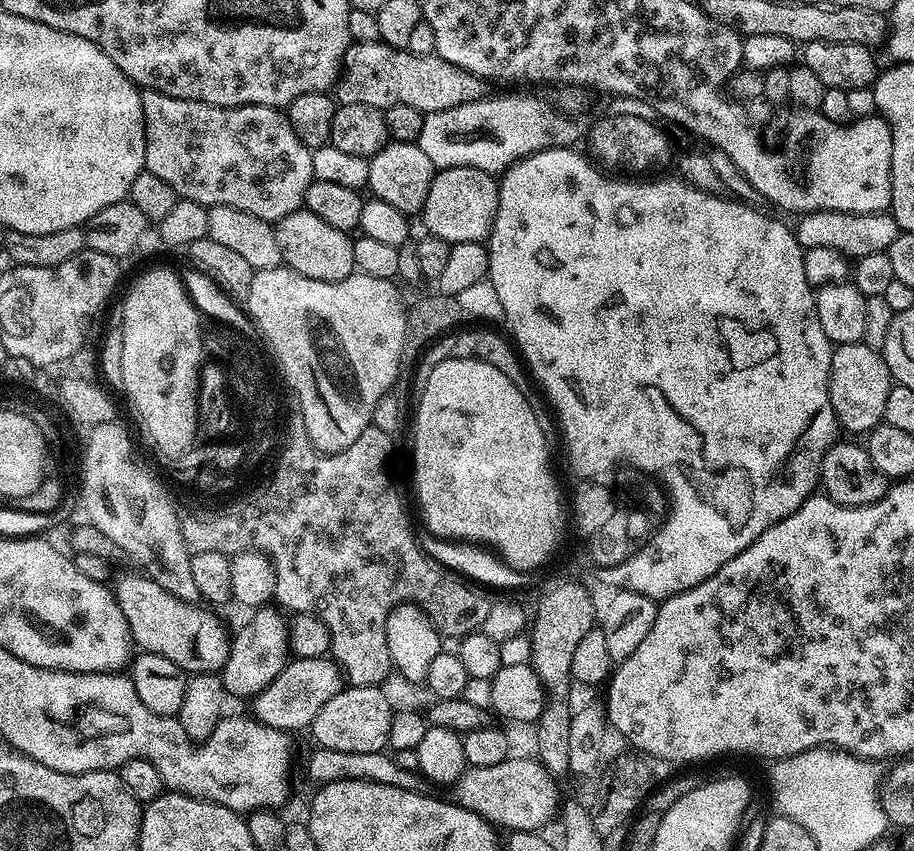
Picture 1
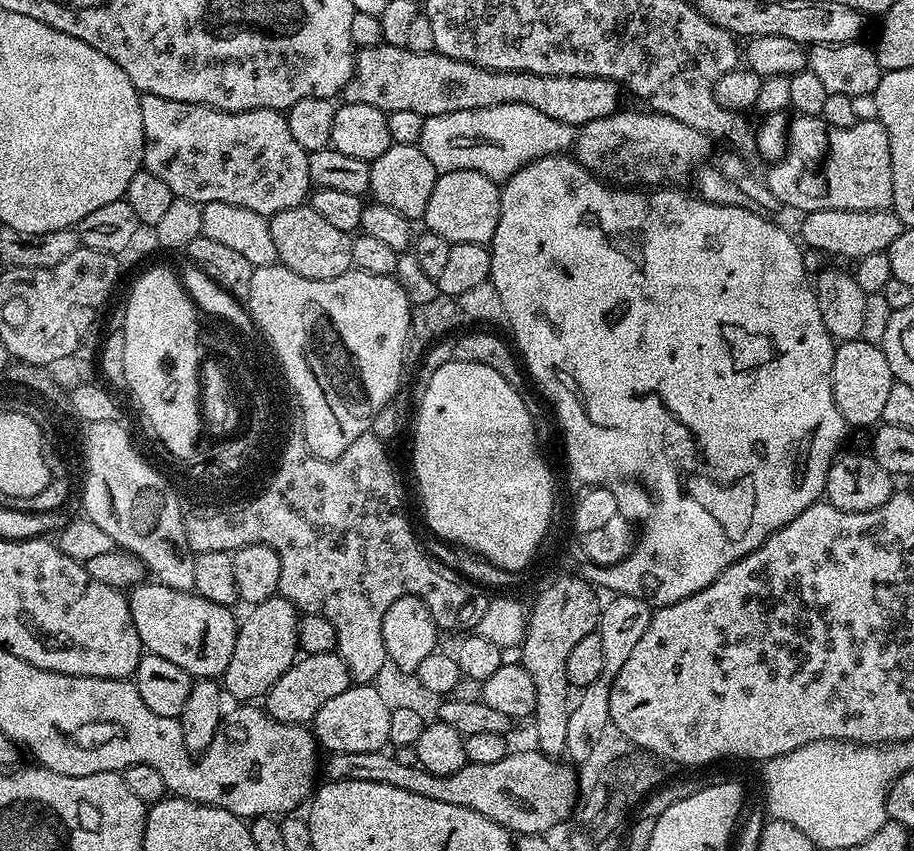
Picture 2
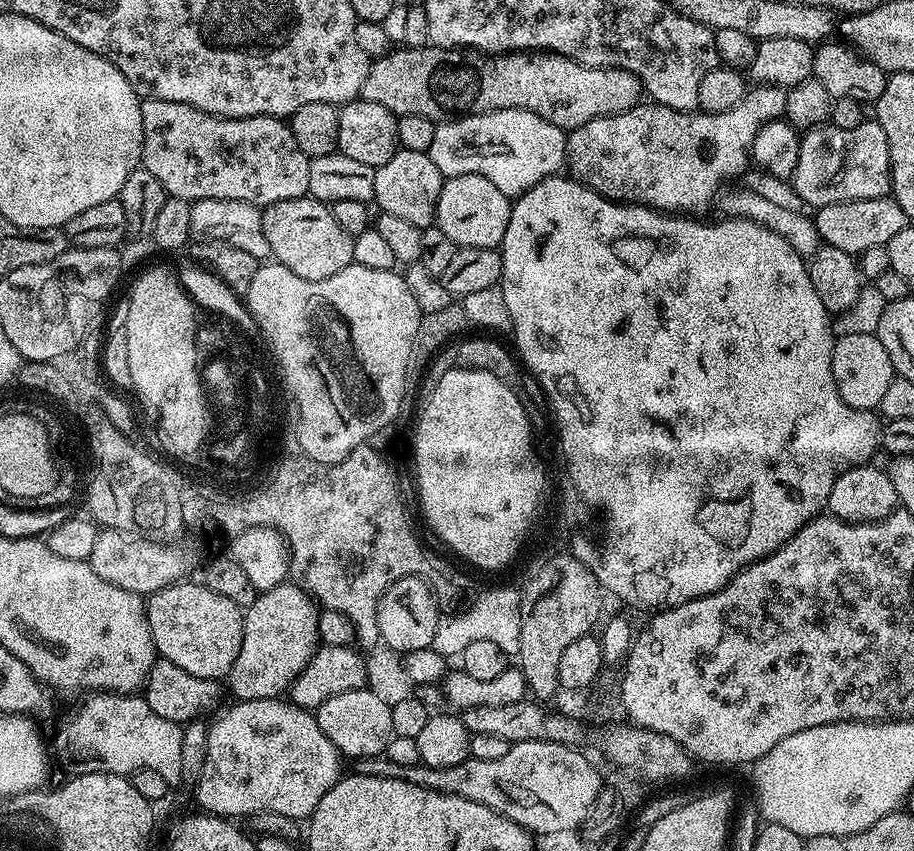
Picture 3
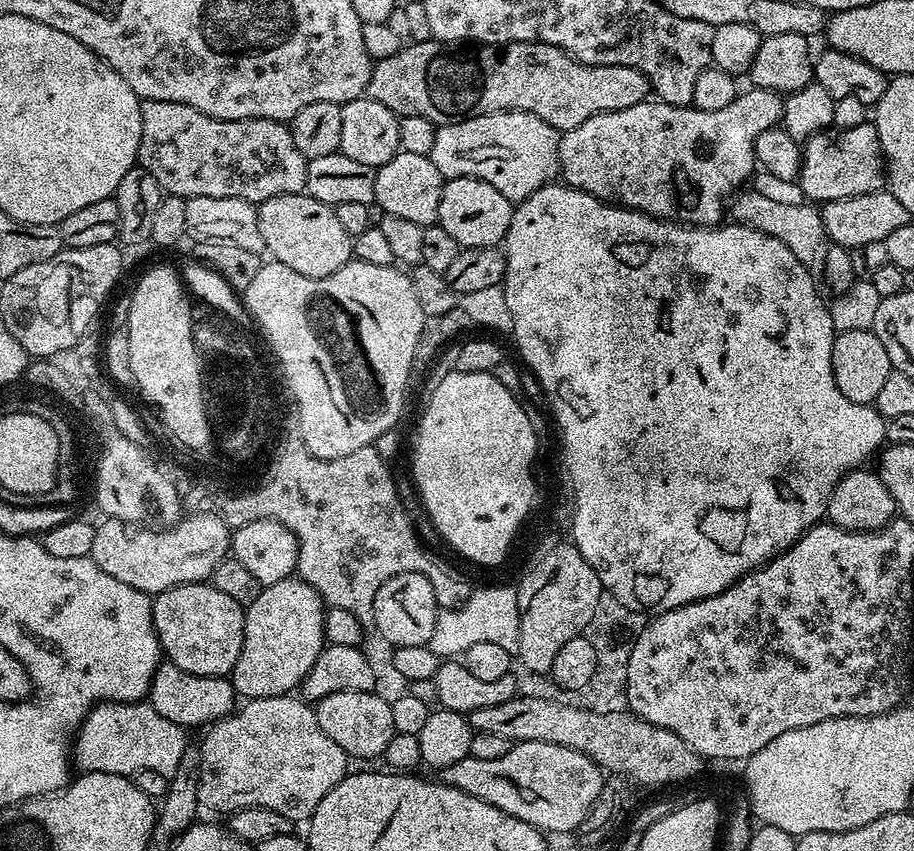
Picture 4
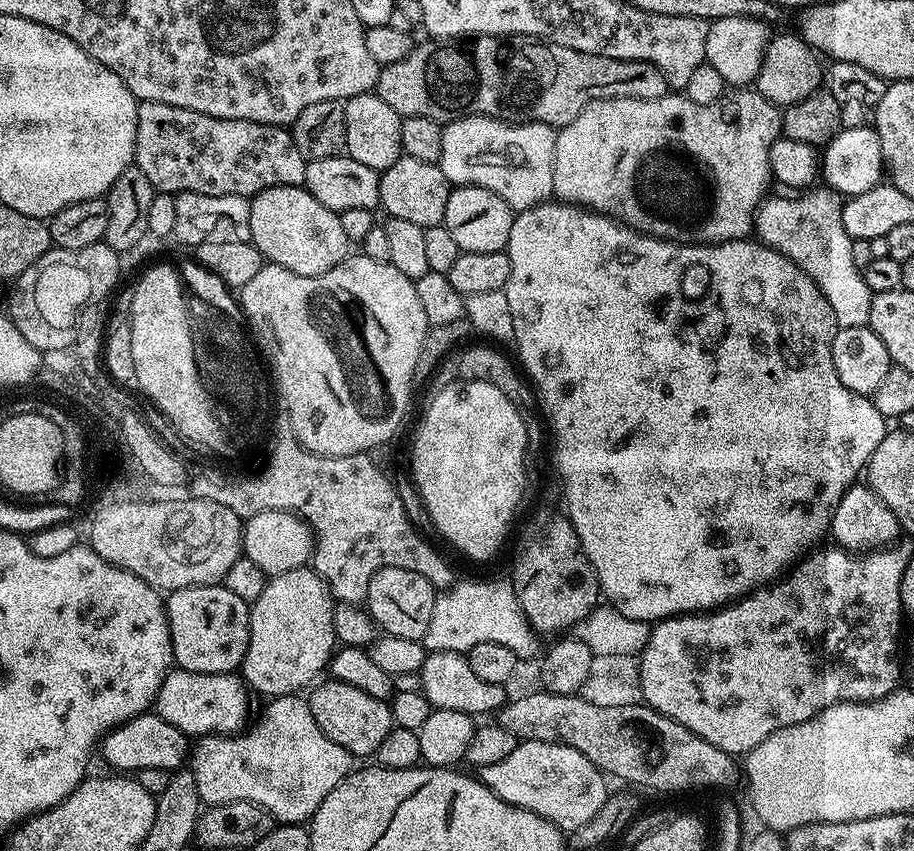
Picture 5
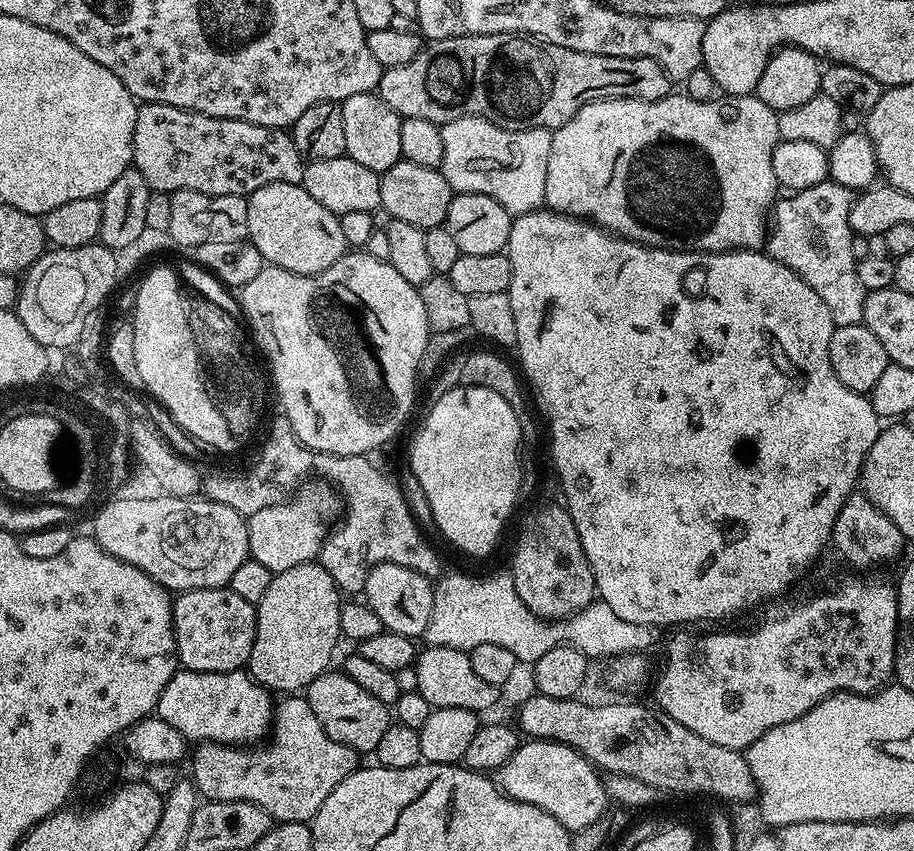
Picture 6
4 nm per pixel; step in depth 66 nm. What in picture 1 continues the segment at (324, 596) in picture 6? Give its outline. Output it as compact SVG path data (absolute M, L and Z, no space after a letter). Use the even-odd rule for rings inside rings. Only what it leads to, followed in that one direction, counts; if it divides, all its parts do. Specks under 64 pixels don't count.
M265 606L253 611L249 615L252 617L249 618L248 625L237 636L235 634L231 637L228 646L228 657L222 671L219 673L219 678L224 683L224 691L229 697L245 696L245 698L251 698L257 696L259 692L266 690L266 686L270 686L270 682L274 682L274 678L278 678L278 674L284 669L284 665L288 663L290 659L288 651L288 627L285 617L282 618L279 614L281 615L272 606Z

